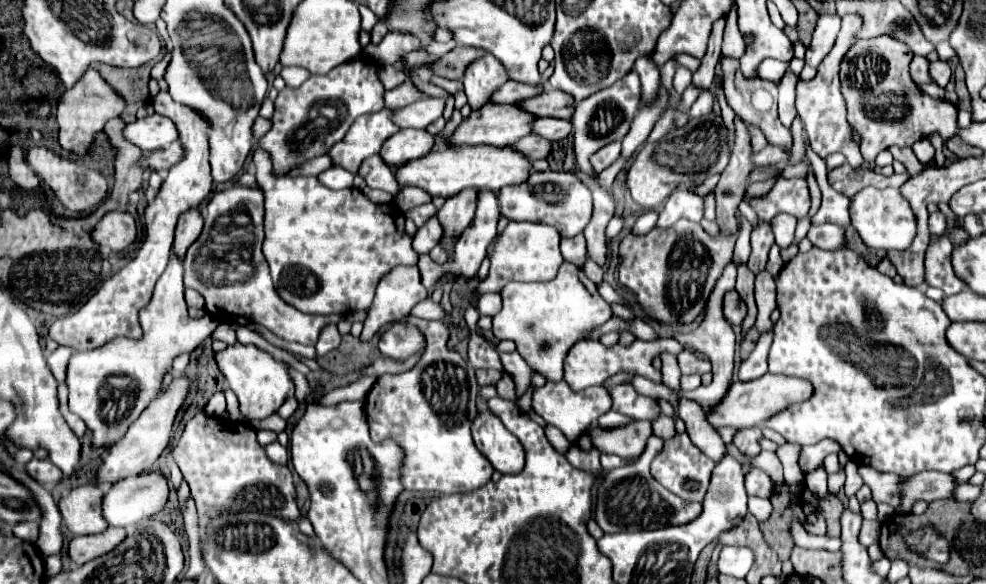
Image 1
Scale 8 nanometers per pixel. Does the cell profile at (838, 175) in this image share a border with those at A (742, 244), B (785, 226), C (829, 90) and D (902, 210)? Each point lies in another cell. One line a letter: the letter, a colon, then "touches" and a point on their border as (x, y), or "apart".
A: apart
B: apart
C: touches (851, 165)
D: touches (875, 188)

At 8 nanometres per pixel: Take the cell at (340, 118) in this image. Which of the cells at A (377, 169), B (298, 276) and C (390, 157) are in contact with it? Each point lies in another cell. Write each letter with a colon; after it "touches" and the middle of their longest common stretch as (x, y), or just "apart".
A: apart
B: touches (271, 162)
C: apart

